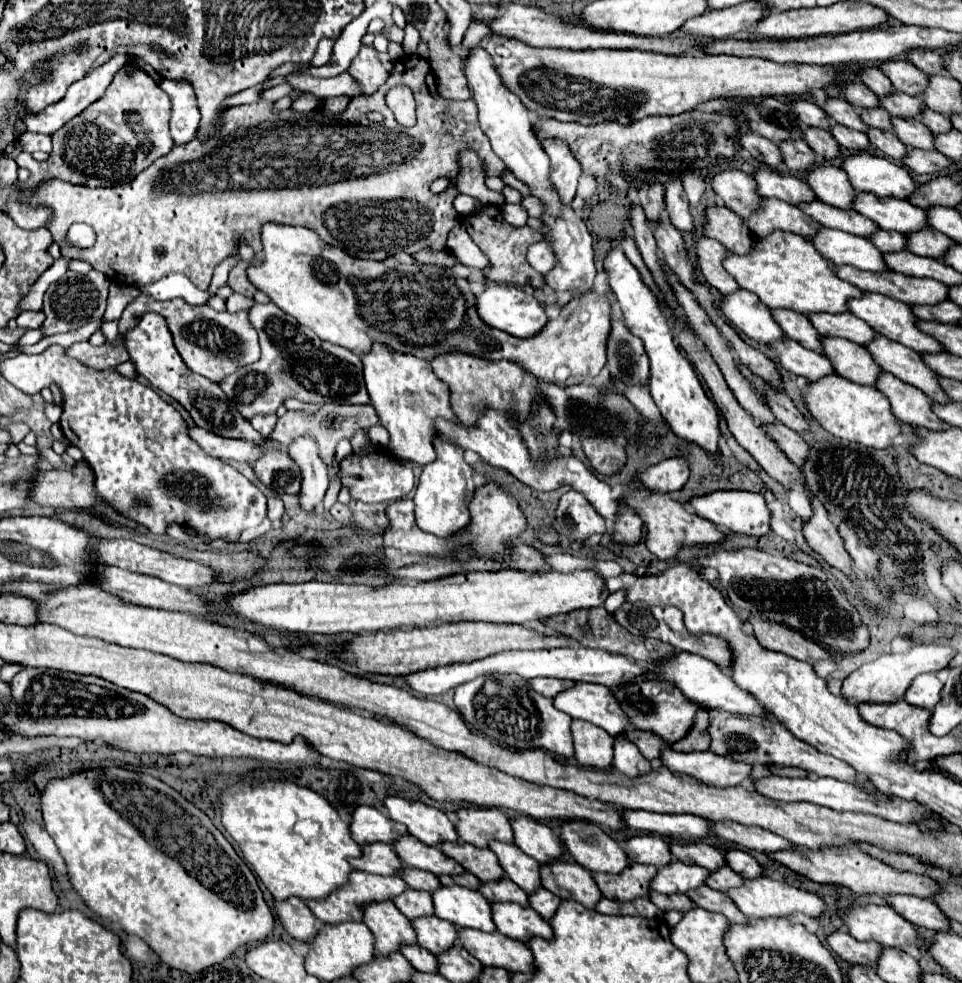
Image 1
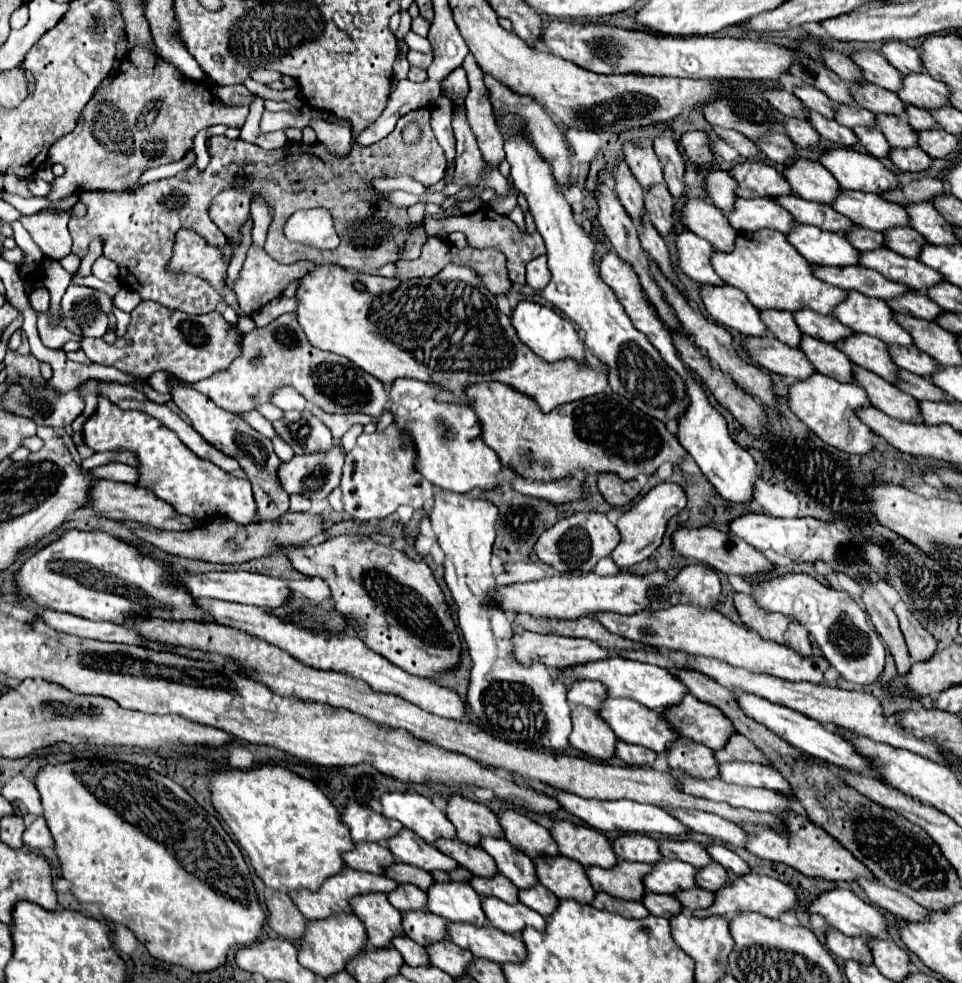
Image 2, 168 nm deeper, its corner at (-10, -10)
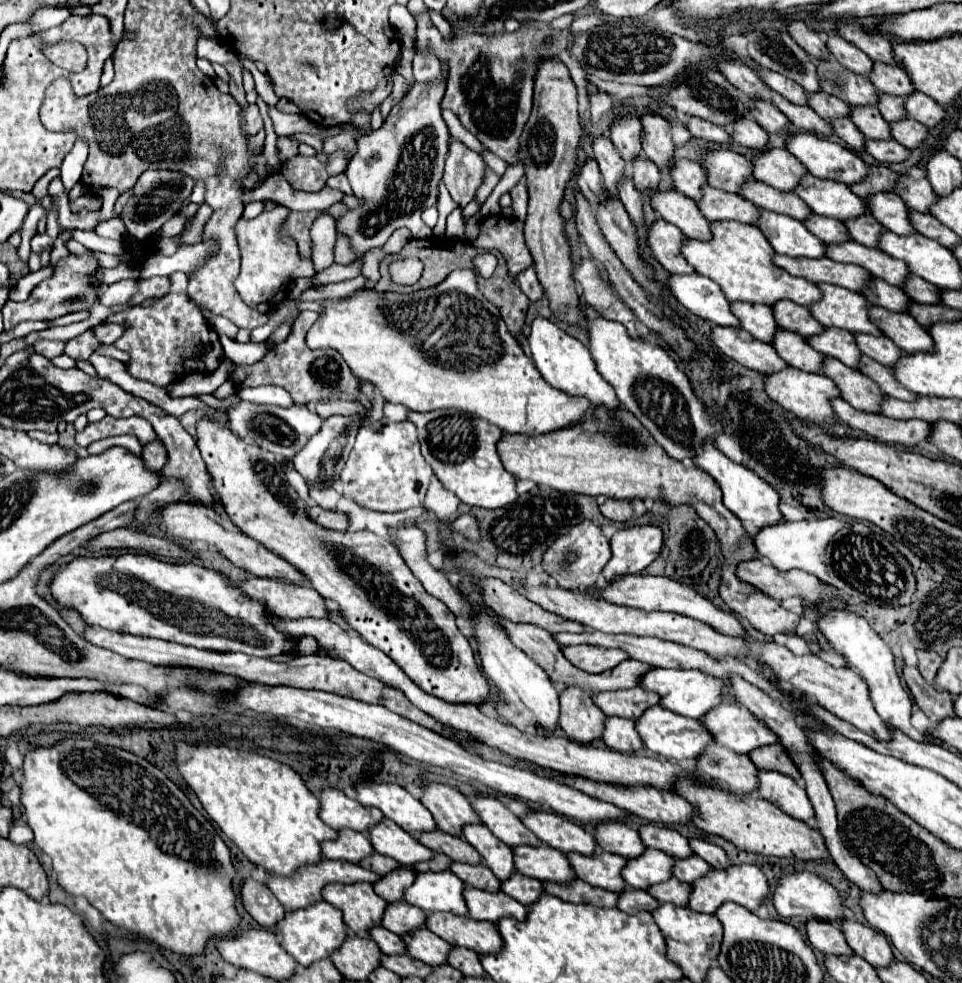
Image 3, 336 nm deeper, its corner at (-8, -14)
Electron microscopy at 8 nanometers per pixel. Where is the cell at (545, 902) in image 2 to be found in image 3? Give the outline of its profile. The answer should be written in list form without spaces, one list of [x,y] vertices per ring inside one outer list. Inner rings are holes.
[[[514,872],[508,880],[502,882],[500,890],[508,896],[512,896],[514,900],[518,900],[520,904],[524,906],[530,906],[538,900],[538,896],[544,892],[542,890],[542,882],[536,880],[536,878],[528,878],[528,876],[522,876],[518,872]]]

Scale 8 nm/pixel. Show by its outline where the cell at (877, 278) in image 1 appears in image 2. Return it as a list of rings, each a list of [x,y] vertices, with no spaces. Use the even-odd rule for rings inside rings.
[[[812,266],[816,276],[822,278],[824,282],[844,288],[844,290],[856,290],[862,292],[864,296],[880,298],[880,300],[892,300],[898,296],[904,296],[910,292],[908,286],[892,282],[878,274],[876,270],[864,268],[864,266],[842,266],[838,270],[826,270],[826,266]]]

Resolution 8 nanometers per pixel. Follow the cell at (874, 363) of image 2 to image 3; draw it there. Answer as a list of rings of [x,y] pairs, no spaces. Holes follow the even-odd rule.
[[[824,328],[816,336],[808,336],[806,342],[820,354],[838,358],[842,364],[856,368],[856,362],[860,360],[860,350],[854,344],[854,336],[848,330],[840,328]]]

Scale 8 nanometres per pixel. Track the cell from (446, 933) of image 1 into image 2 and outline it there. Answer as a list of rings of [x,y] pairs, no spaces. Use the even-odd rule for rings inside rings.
[[[410,912],[402,914],[406,936],[412,938],[420,946],[428,946],[434,942],[444,942],[448,938],[448,922],[442,916],[436,916],[432,912]]]

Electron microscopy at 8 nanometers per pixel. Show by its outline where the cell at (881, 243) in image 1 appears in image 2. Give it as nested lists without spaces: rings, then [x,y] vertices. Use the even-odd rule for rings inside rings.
[[[858,226],[858,230],[854,230],[854,234],[846,234],[846,238],[850,240],[850,244],[854,244],[862,252],[872,252],[872,250],[878,250],[884,246],[882,234],[878,234],[874,230],[860,228],[860,226]]]

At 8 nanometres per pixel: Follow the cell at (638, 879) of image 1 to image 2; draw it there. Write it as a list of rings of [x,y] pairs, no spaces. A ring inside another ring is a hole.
[[[620,860],[612,870],[600,870],[600,868],[586,870],[596,892],[608,892],[614,898],[622,898],[630,902],[642,900],[646,892],[642,876],[650,872],[652,872],[650,864],[624,862],[624,860]]]

